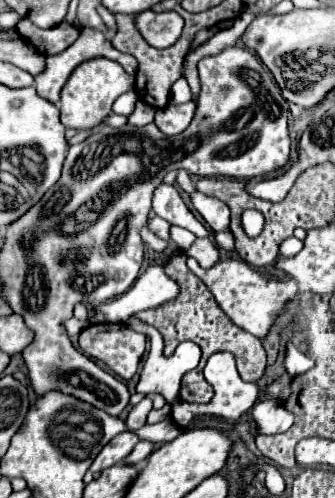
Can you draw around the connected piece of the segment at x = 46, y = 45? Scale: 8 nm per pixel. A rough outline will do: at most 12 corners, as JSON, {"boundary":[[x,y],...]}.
{"boundary":[[28,18],[16,32],[40,54],[58,54],[80,36],[68,22],[38,28]]}

